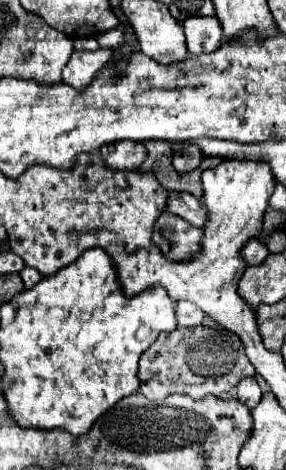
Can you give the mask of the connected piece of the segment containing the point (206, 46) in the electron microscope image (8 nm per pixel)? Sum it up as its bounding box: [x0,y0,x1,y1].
[184,17,222,57]

